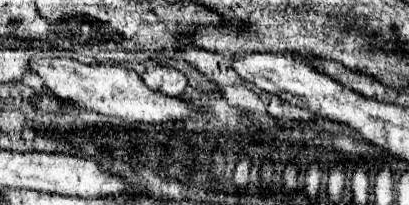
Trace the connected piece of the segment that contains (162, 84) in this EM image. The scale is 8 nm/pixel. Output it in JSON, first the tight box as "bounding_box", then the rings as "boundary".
{"bounding_box":[143,64,187,96],"boundary":[[[155,64],[149,66],[143,74],[143,82],[155,90],[155,92],[163,92],[169,96],[181,96],[185,86],[187,86],[187,78],[181,70],[177,70],[171,64]]]}

